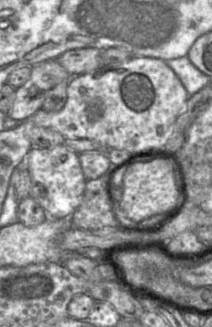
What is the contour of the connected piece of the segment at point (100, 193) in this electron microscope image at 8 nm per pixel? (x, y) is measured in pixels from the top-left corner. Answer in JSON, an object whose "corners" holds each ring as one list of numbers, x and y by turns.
{"corners":[[111,164,104,175,87,181,83,200,70,218,73,228,98,230,105,227,119,226,109,194,108,176,114,167,115,165]]}

